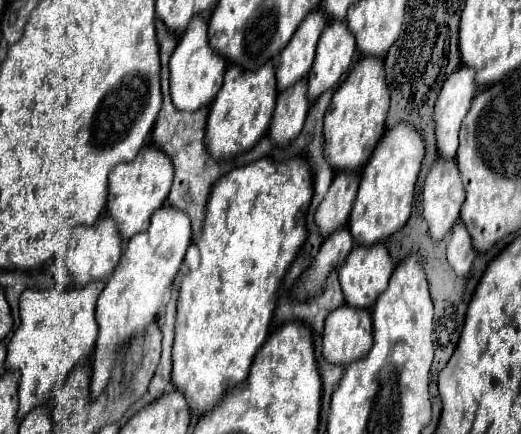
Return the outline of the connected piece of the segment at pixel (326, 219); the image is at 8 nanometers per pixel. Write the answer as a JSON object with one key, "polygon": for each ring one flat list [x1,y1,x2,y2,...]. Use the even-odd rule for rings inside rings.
{"polygon":[[338,172,328,194,316,210,316,224,324,236,348,224,352,202,356,198,360,176,356,172]]}

